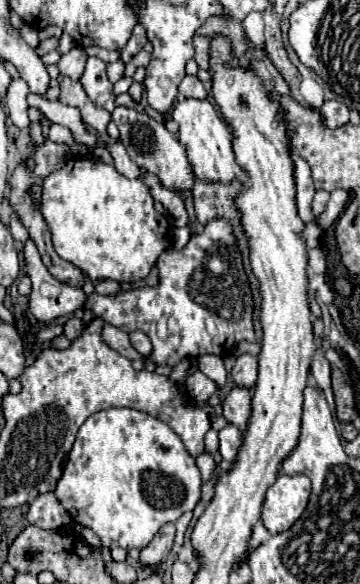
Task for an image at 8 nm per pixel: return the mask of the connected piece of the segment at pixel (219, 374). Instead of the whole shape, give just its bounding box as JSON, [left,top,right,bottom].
[198,355,226,387]

